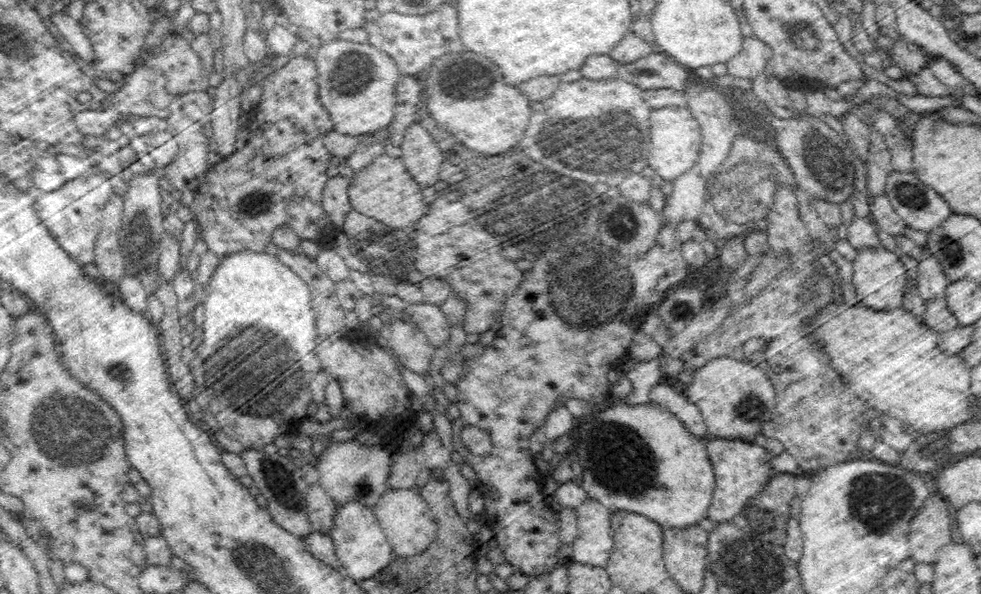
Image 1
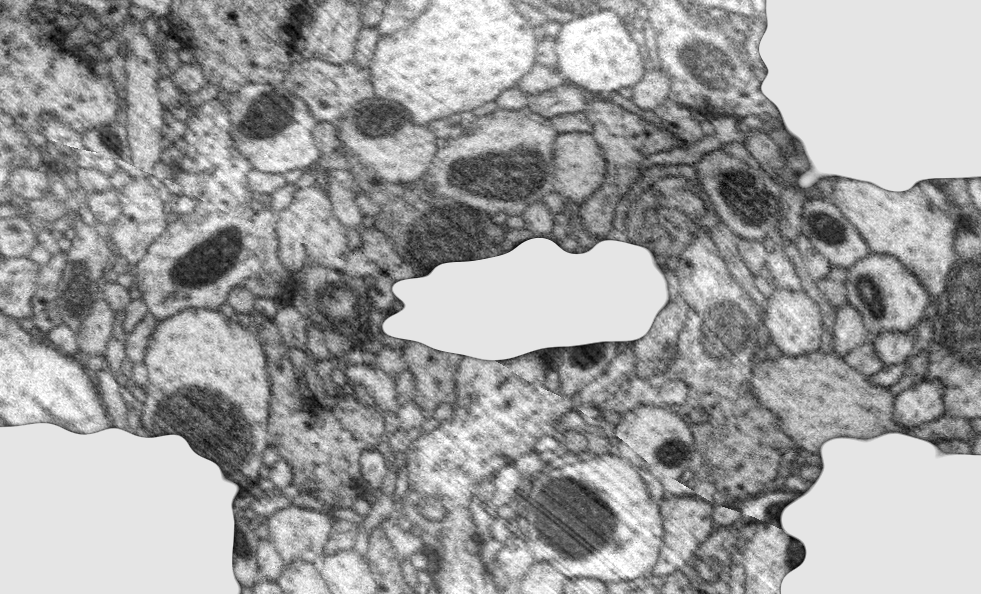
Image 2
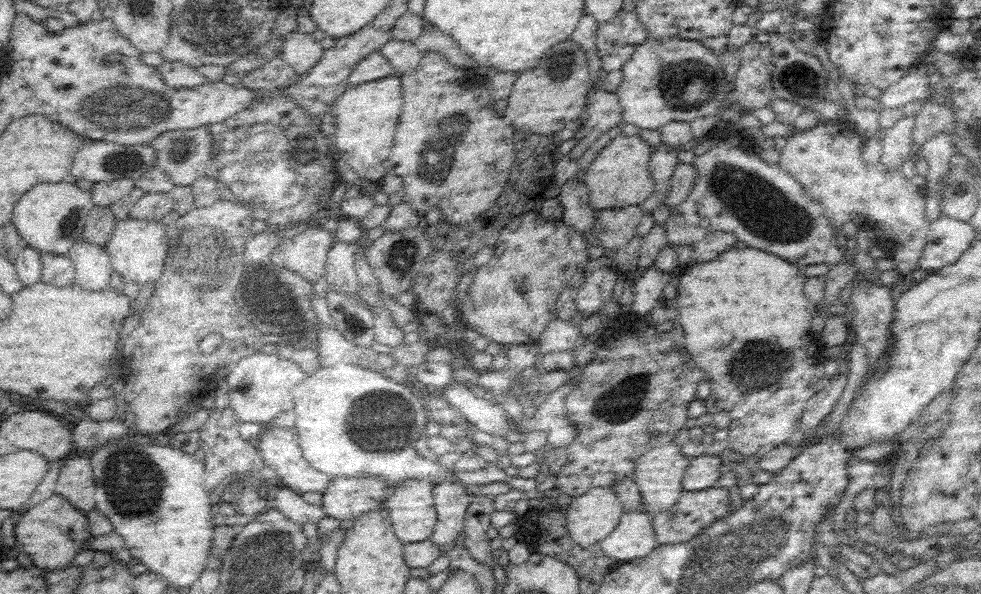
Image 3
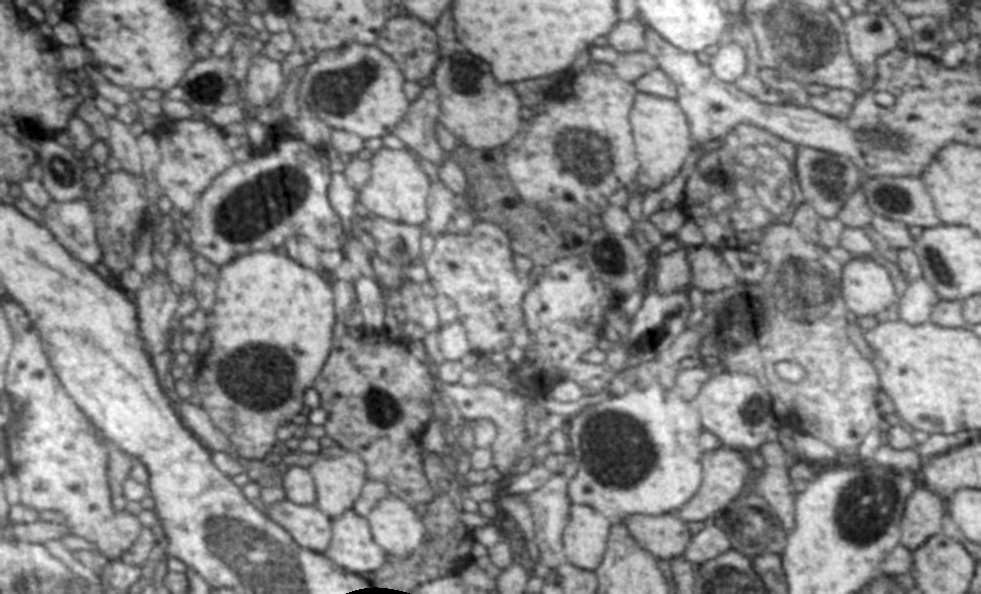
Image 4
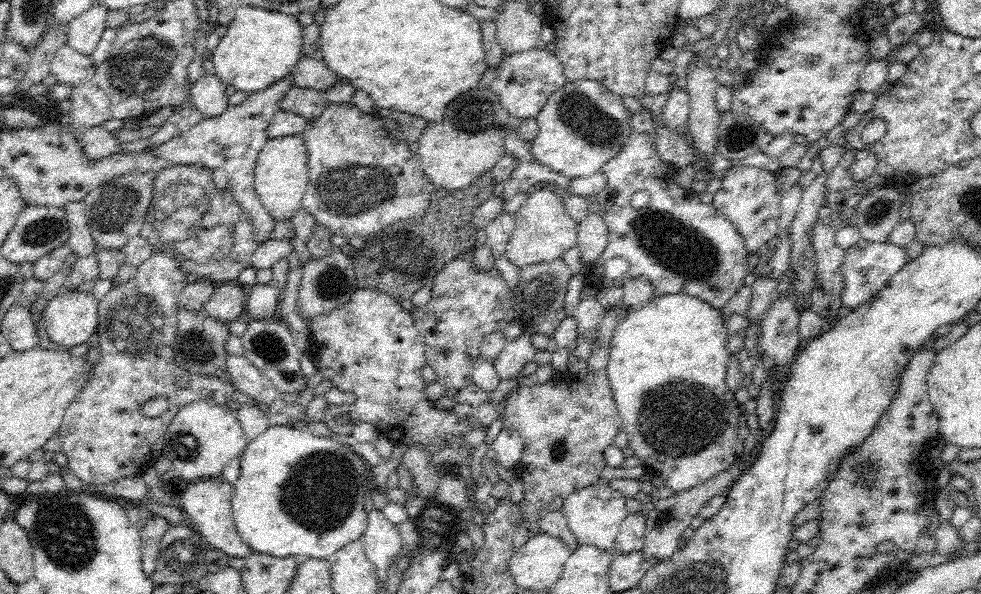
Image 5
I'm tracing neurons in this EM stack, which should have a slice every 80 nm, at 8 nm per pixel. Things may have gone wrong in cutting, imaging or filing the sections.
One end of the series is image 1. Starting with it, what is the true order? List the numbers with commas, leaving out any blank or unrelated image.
1, 2, 5, 4, 3

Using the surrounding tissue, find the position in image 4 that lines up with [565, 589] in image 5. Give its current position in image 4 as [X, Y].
[371, 548]

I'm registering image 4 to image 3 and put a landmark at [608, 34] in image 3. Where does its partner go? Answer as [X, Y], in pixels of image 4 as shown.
[418, 47]

